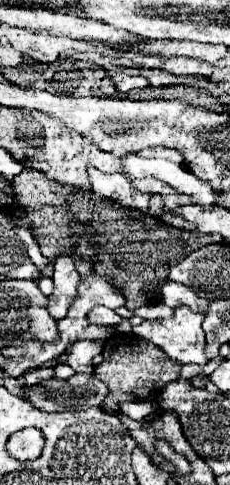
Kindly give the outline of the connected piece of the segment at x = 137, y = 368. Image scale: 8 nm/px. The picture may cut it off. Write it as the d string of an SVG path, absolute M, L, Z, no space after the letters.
M114 333L114 337L110 337L102 349L102 357L104 361L94 369L94 375L104 381L110 389L110 395L104 401L104 409L114 413L118 411L118 401L126 399L126 401L136 401L136 399L158 399L164 385L174 381L182 369L182 365L178 365L176 361L172 361L170 357L166 357L166 353L162 353L162 349L158 349L156 345L152 345L150 341L142 339L142 337L134 337L130 335L122 335L122 333Z

